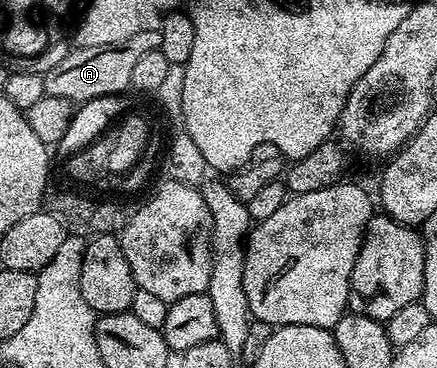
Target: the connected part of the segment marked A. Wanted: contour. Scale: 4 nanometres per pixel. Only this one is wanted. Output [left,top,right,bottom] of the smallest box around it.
[43,31,162,105]

